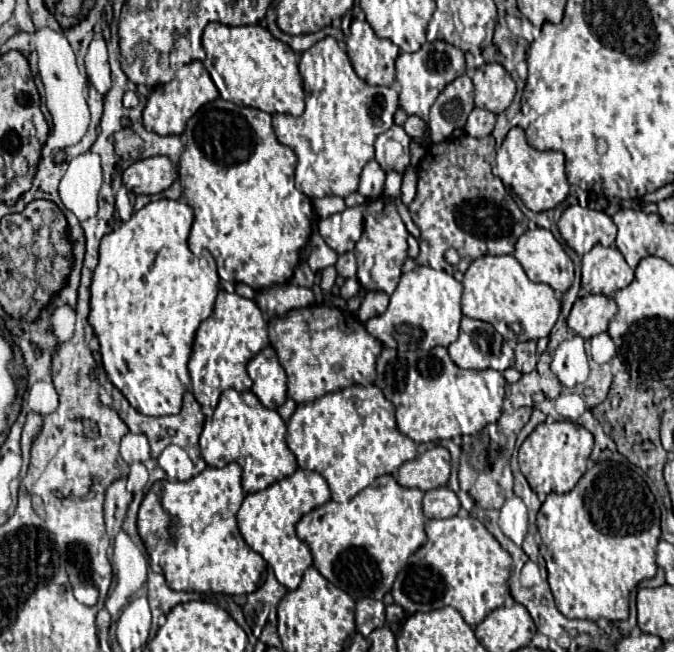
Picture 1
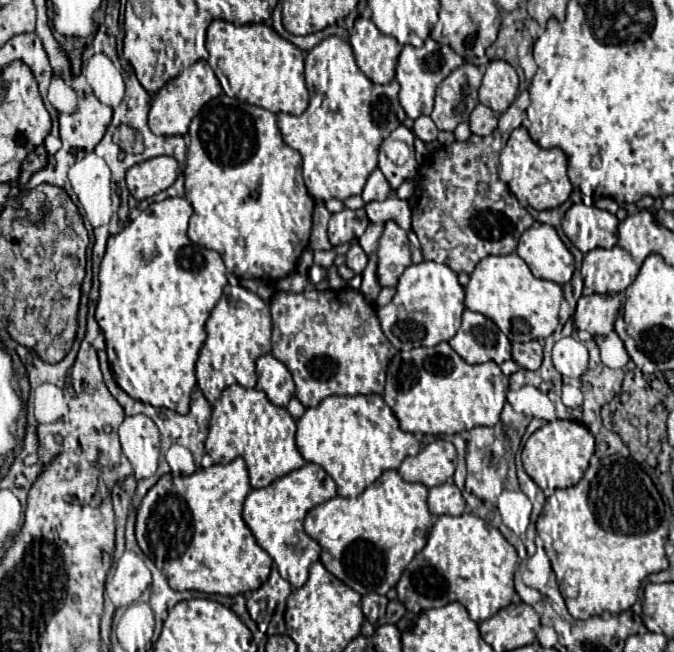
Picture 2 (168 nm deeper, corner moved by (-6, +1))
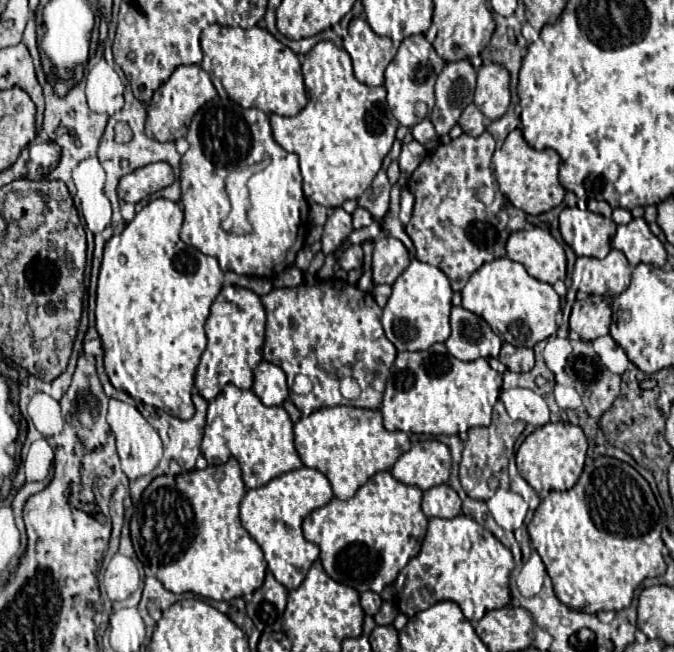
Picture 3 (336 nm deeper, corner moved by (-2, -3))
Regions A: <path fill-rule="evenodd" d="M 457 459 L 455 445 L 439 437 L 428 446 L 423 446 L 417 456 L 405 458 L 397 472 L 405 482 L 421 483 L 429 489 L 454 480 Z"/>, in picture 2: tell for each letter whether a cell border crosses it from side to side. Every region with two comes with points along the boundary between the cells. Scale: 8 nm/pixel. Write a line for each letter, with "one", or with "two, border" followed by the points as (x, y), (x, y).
A: one

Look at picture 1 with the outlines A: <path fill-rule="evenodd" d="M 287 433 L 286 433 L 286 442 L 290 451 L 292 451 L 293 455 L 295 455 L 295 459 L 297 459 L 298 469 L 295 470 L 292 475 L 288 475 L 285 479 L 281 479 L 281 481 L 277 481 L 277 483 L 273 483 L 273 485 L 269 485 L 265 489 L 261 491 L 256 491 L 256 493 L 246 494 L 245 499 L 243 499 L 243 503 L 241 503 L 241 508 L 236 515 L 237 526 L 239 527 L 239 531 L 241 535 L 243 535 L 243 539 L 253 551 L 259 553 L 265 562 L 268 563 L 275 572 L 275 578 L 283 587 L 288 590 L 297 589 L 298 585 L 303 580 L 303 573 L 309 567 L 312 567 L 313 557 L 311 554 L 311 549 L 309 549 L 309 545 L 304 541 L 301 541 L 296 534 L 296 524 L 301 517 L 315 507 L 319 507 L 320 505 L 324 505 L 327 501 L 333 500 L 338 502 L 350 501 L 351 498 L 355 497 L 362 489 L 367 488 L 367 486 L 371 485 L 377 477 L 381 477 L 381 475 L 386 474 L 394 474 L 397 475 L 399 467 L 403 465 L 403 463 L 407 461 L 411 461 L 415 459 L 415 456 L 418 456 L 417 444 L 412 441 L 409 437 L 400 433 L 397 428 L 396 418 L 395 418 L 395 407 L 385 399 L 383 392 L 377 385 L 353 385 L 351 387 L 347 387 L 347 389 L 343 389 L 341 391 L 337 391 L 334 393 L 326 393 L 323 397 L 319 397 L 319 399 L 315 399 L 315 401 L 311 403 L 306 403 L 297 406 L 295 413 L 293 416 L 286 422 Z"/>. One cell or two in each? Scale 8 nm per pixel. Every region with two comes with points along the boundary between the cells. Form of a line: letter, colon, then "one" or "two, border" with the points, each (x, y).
A: two, border (298, 468), (316, 471), (327, 483), (331, 499)

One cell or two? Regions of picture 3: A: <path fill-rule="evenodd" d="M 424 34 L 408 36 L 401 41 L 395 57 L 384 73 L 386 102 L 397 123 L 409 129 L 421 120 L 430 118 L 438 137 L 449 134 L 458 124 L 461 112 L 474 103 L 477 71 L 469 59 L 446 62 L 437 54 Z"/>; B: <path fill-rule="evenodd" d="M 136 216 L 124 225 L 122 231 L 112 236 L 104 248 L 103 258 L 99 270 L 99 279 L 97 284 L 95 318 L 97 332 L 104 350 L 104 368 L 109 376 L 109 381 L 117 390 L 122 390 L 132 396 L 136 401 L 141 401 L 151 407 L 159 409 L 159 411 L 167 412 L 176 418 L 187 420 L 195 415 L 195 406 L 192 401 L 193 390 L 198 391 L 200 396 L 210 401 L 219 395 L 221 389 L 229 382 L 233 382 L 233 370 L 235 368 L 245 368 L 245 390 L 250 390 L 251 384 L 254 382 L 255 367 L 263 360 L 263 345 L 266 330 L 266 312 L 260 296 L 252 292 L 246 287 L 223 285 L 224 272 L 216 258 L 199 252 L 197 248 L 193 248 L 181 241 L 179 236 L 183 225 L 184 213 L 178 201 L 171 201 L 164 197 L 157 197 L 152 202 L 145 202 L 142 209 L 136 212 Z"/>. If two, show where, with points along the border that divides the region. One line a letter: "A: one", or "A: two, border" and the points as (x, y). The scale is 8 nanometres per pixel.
A: two, border (446, 62), (434, 83), (435, 103), (430, 117)
B: two, border (223, 285), (210, 305), (209, 314), (203, 324), (207, 343), (194, 371), (194, 389)

